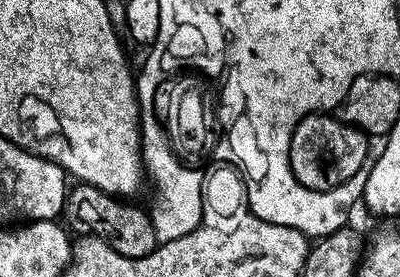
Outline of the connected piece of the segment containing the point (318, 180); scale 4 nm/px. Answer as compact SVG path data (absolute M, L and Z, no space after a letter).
M334 114L306 115L295 126L289 145L289 165L293 169L293 177L311 191L333 191L337 185L347 183L361 165L369 162L367 143L369 136L361 129L341 122Z

